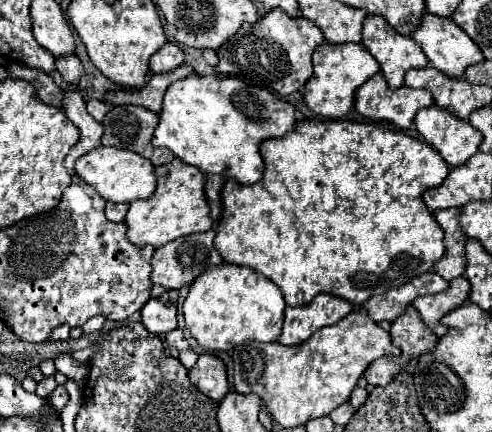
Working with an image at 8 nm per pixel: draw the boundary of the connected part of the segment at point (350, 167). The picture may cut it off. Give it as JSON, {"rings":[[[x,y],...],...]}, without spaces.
{"rings":[[[301,120],[301,122],[297,122],[297,126],[291,134],[287,134],[283,138],[265,140],[261,144],[261,156],[265,160],[265,176],[261,182],[257,182],[253,186],[241,186],[235,180],[225,182],[223,192],[221,192],[223,216],[219,220],[219,226],[215,228],[217,230],[215,248],[219,250],[219,254],[223,256],[225,262],[237,264],[237,266],[249,266],[249,268],[257,270],[259,274],[267,276],[271,282],[275,282],[281,288],[283,298],[289,306],[305,306],[317,294],[335,294],[339,298],[343,298],[345,302],[349,302],[351,306],[359,308],[371,296],[399,288],[399,286],[407,284],[411,278],[429,272],[435,266],[435,262],[439,262],[439,258],[443,258],[443,254],[445,254],[443,228],[437,226],[435,216],[427,210],[427,206],[423,202],[423,192],[429,188],[441,186],[441,182],[449,174],[449,168],[447,168],[447,162],[441,158],[441,154],[433,146],[429,146],[427,142],[411,138],[411,136],[407,136],[399,130],[387,128],[387,126],[373,124],[373,122]]]}

